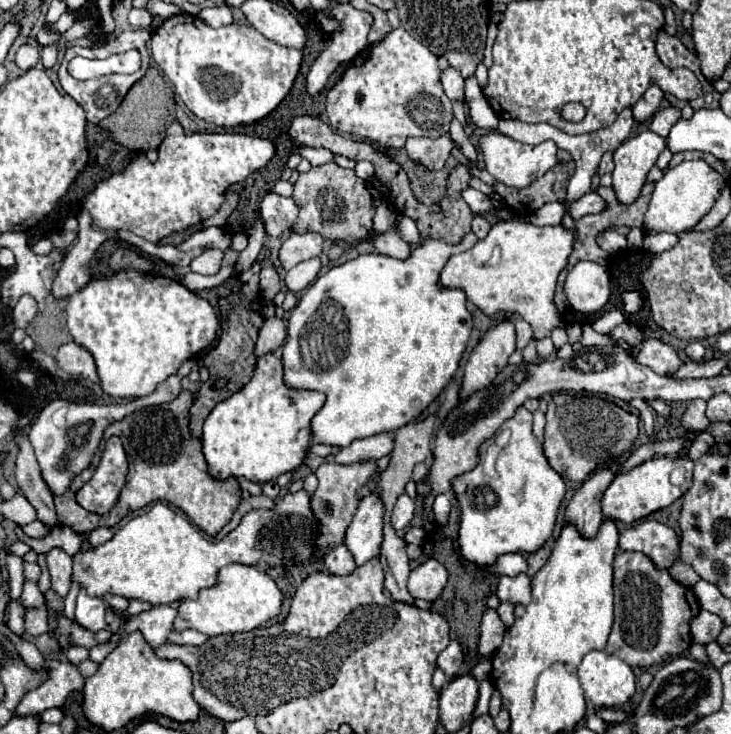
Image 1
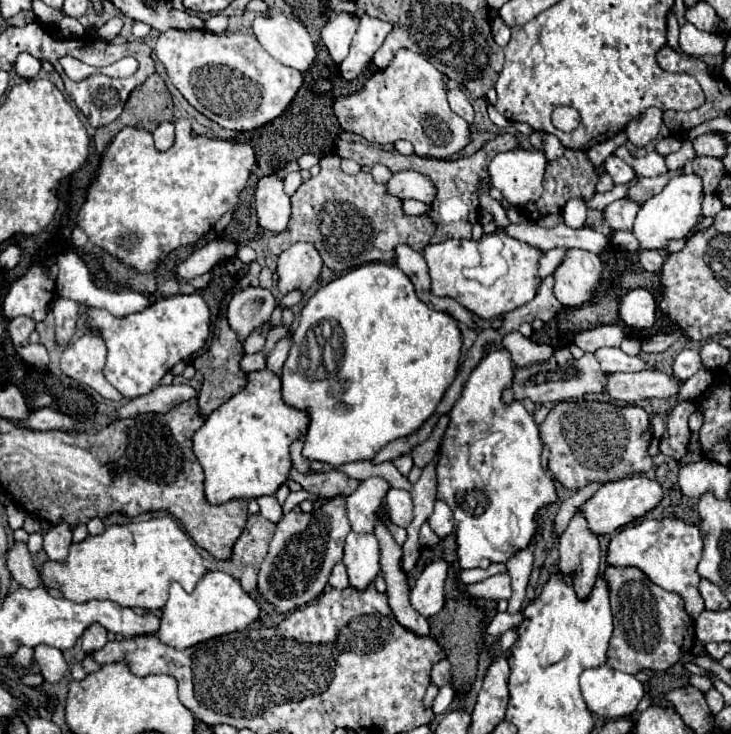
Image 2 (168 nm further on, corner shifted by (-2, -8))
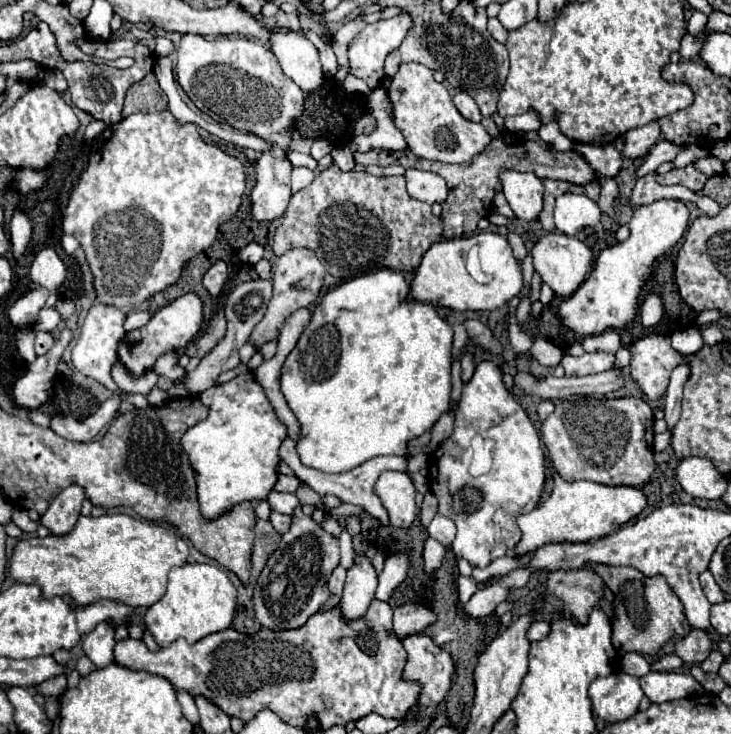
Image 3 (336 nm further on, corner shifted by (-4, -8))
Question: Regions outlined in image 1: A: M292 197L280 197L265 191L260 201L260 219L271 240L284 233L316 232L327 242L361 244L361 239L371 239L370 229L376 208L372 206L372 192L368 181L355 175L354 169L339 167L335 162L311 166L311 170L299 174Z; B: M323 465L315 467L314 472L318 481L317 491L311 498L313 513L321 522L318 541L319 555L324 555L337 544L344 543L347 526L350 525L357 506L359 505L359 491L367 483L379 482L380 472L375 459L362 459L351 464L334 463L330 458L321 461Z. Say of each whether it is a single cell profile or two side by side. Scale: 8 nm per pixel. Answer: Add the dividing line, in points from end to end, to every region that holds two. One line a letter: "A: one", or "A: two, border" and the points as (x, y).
A: two, border (292, 197), (297, 207), (297, 216), (291, 226), (291, 231)
B: one

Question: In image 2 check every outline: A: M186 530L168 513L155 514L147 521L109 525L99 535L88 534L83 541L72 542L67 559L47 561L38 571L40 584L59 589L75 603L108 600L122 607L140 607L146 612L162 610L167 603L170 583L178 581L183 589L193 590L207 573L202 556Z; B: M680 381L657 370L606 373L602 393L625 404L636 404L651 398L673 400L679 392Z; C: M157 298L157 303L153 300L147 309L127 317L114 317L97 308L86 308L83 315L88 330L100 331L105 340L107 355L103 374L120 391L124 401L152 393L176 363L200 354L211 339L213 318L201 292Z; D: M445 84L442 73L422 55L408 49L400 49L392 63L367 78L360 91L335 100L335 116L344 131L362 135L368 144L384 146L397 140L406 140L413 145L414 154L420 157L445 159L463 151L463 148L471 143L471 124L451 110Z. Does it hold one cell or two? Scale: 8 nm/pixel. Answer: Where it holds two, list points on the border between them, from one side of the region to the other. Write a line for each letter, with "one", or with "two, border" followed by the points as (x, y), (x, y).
A: one
B: one
C: one
D: one

